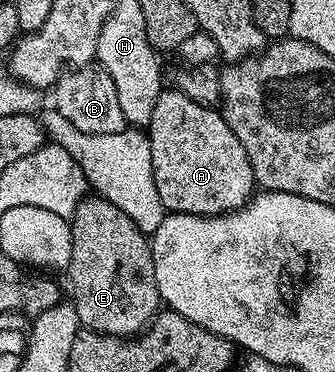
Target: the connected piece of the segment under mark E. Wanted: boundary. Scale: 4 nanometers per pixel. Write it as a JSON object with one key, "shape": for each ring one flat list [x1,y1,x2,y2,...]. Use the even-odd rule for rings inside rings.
{"shape":[[86,196,78,204,76,210,71,215,71,225,73,227,73,247,71,248,71,260,69,261,69,269,67,271,67,277,69,277,69,286,73,289,73,295,71,295,71,301,75,312,79,316,82,327,87,330,93,330,97,334,110,334,116,338,128,338,130,336,136,336,157,317,159,311,162,309,163,303,161,300,161,290,155,284,155,268,153,267,153,248,150,239,147,235,139,229,129,219,123,211,115,206,113,203,109,203,103,197,100,196]]}

